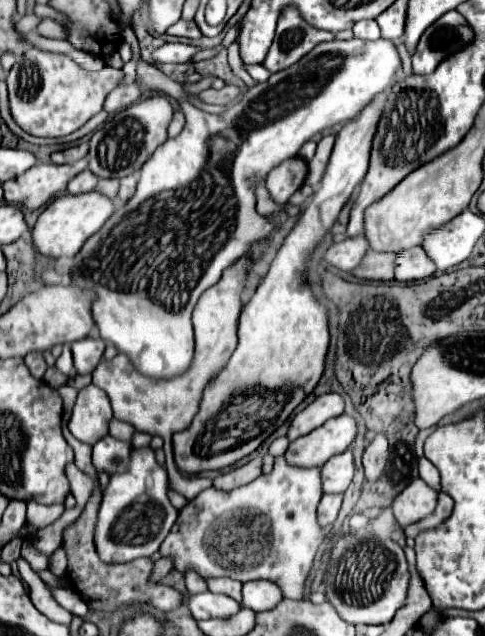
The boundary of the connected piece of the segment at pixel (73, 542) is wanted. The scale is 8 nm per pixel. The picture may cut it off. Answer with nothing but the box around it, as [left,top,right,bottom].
[63,487,183,613]

